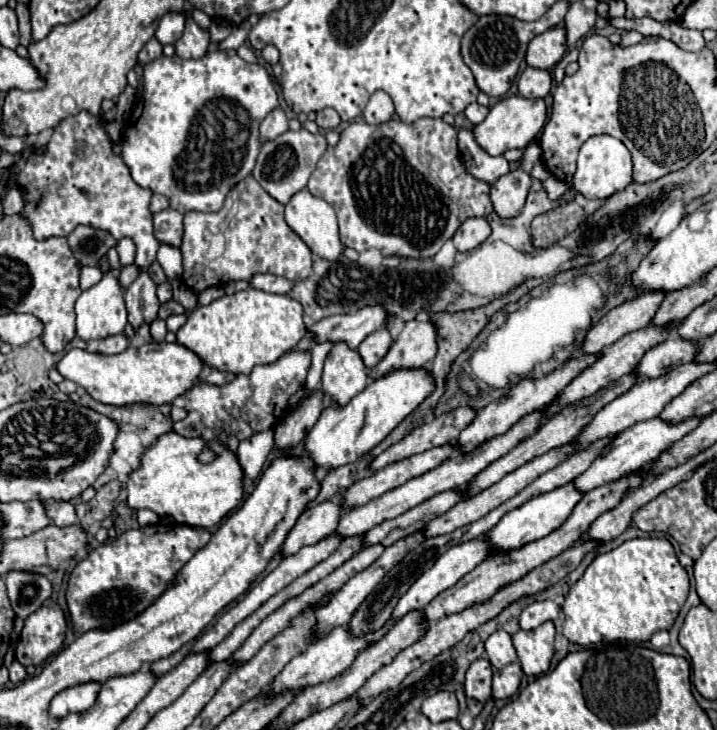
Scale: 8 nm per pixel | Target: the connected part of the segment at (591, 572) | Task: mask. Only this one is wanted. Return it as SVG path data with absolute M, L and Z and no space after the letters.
M635 538L623 542L619 548L599 554L585 574L569 588L563 604L563 636L569 642L591 646L597 642L615 642L615 640L629 640L629 642L645 642L659 630L669 630L685 604L689 594L689 576L685 568L679 564L677 554L667 538Z

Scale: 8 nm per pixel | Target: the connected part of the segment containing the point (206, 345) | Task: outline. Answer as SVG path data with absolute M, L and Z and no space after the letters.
M247 288L231 296L221 296L207 306L195 306L187 314L187 322L177 332L177 342L193 350L207 366L249 374L257 364L273 364L293 350L307 334L303 324L303 306L285 296Z

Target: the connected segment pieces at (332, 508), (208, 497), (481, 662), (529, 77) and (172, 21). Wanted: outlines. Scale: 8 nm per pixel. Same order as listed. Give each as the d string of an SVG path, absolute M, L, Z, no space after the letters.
M325 500L323 504L307 508L297 518L291 532L287 534L281 546L281 556L291 556L299 552L303 546L317 544L319 540L333 534L337 528L339 516L341 516L341 506L335 504L333 500Z
M167 432L159 436L149 448L145 448L139 468L133 470L127 482L123 484L123 490L127 492L127 506L131 510L149 508L159 518L171 516L175 524L187 524L187 526L197 526L197 528L217 526L221 518L227 516L231 510L235 510L243 498L243 472L241 472L241 466L237 464L237 456L231 452L225 452L225 448L221 448L219 444L211 444L211 448L217 452L217 458L211 464L201 464L197 460L197 452L203 446L205 446L203 440L183 438L175 432Z
M479 658L469 666L465 676L465 694L479 702L491 698L491 664L487 658Z
M525 68L525 72L519 76L517 88L519 96L523 98L545 98L551 88L551 74L547 70L535 70L535 68Z
M173 12L165 14L157 26L155 38L163 46L175 44L183 36L183 28L185 28L185 16L183 14L173 14Z

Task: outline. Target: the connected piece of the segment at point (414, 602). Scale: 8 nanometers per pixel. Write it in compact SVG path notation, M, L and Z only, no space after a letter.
M479 538L479 540L471 540L471 542L465 542L465 544L457 544L453 548L449 548L443 556L439 556L439 560L433 564L433 568L429 568L427 572L423 572L417 582L413 584L413 588L409 588L409 592L405 592L405 596L399 600L399 604L395 606L393 610L393 616L391 620L397 622L401 620L405 614L413 612L413 610L421 610L425 608L425 604L429 604L437 594L441 594L443 590L451 588L453 584L459 582L459 578L463 578L467 572L471 572L479 562L483 562L485 558L489 556L489 546L485 544L485 538Z

